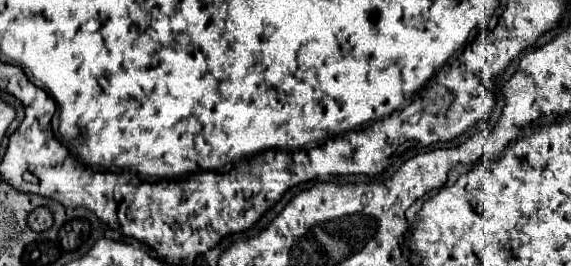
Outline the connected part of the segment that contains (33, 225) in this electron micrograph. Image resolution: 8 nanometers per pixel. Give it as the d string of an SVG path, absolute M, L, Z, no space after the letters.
M37 208L35 212L31 212L31 216L27 218L27 224L31 230L35 232L43 232L43 230L49 230L51 224L53 224L53 216L47 208Z

